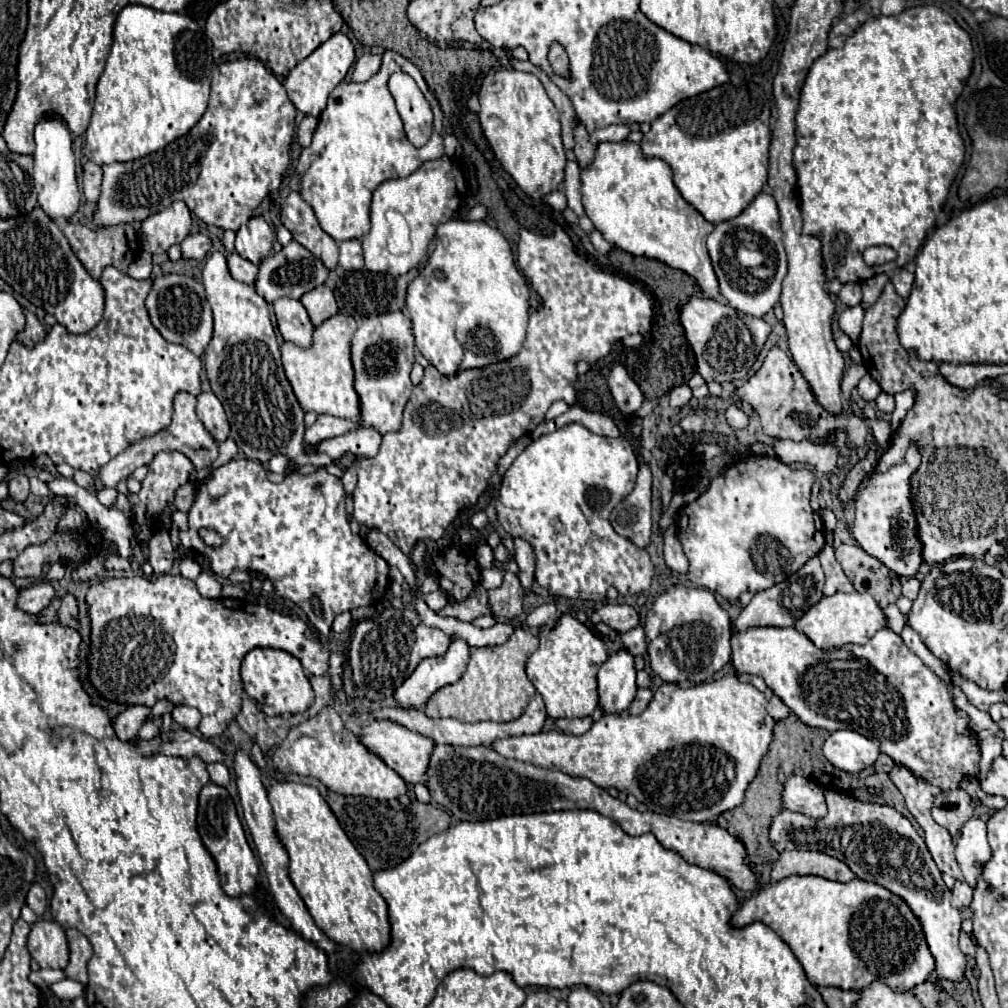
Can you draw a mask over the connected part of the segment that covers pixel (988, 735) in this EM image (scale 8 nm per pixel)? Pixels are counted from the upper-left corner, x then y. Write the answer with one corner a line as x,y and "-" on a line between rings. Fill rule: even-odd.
983,730
979,732
979,742
981,742
981,762
979,762
979,780
985,780
985,774
989,772
991,762
1001,754
1001,740
991,732

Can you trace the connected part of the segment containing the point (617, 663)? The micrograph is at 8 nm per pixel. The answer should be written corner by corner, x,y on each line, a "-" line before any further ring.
629,650
611,654
597,672
599,704
605,712
625,712
637,692
635,686
635,660

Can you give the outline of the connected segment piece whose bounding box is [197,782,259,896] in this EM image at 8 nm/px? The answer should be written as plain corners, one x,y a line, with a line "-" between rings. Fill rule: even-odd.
207,782
201,788
197,824
199,824
199,834
203,838
203,844
207,846
207,850
211,852
211,856
217,862
219,876
221,876
221,888
225,890
225,894
229,894
229,896
249,894
257,884
259,866
257,866
257,858
253,856
253,852
247,844
233,798
229,796
229,792
223,786
217,786
215,782

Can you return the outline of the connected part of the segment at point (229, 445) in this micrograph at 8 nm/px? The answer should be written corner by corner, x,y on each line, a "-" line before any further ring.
228,438
225,442
219,444
219,456
215,462
213,462
212,468
217,469
222,465
227,464
231,459
233,459
238,453
238,447
236,443

